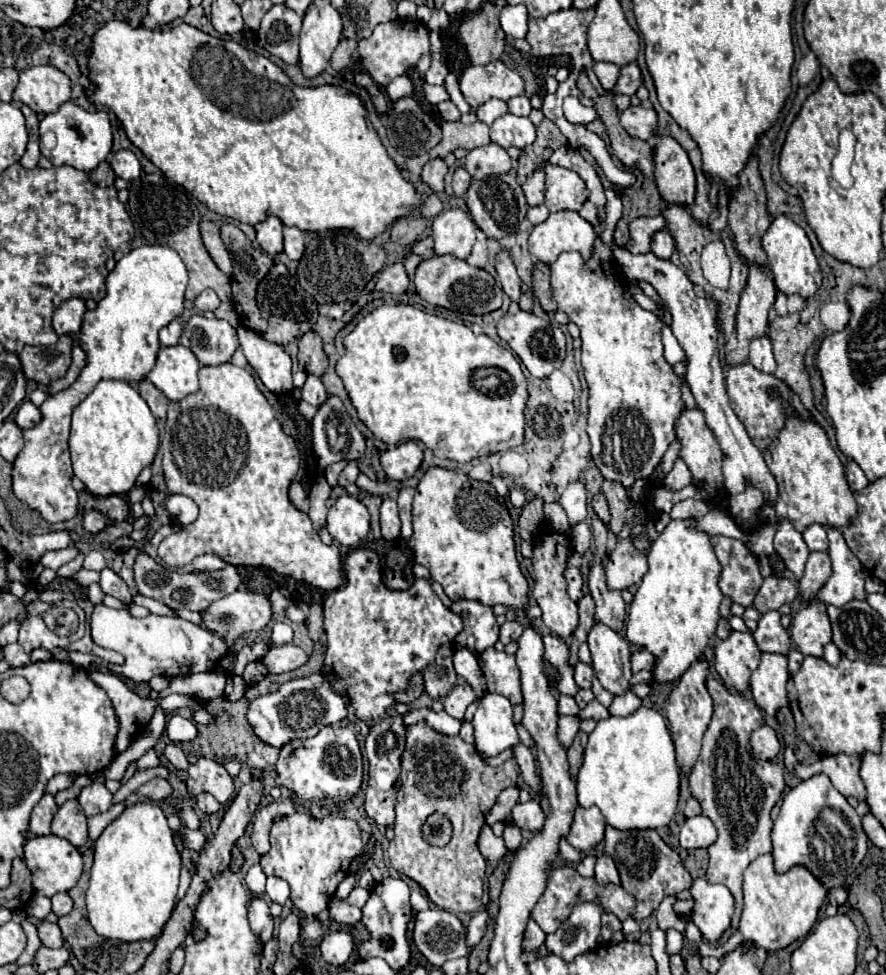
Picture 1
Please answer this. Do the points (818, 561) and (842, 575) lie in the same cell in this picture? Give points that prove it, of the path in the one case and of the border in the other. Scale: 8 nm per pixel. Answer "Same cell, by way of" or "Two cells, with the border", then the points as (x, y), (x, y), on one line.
Two cells, with the border (814, 599), (815, 592), (827, 582), (832, 574), (832, 562), (828, 551)

